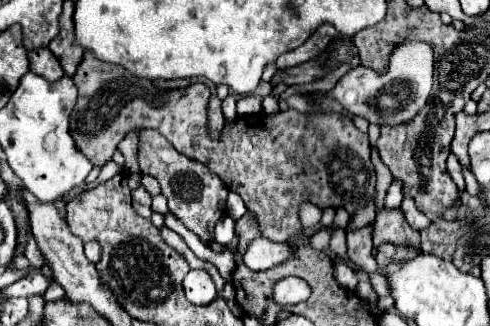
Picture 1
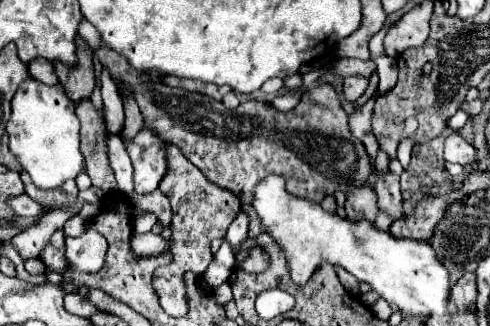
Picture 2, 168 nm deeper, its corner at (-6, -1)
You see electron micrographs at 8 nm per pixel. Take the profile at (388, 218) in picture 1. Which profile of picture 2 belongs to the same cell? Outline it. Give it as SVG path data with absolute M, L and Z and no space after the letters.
M372 161L372 175L376 179L376 195L378 195L378 209L388 215L392 221L406 217L404 215L404 197L400 191L400 179L392 173L388 175L378 175L374 169L374 161Z

